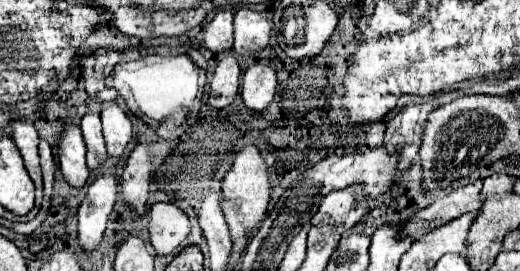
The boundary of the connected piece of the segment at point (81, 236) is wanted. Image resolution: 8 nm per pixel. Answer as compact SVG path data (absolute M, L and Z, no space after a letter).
M102 173L90 187L78 209L78 245L90 253L98 247L118 195L118 179Z

